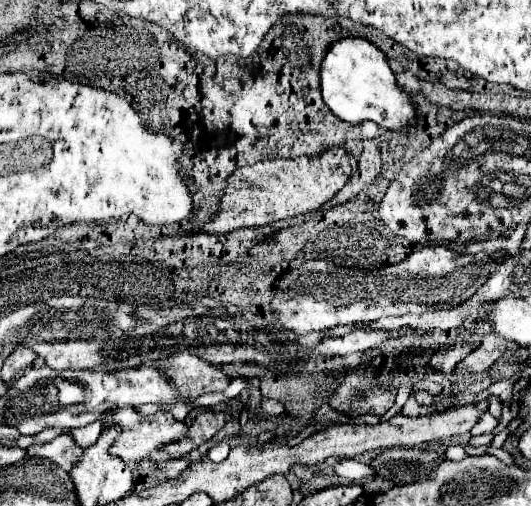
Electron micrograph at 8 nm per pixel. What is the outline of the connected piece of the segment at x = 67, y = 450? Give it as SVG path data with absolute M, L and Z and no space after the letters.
M61 434L57 436L53 442L47 442L47 444L35 444L31 448L27 448L27 454L29 456L43 456L43 458L51 458L53 462L57 462L63 470L71 470L79 458L83 456L83 448L77 446L77 442L67 436L67 434Z

